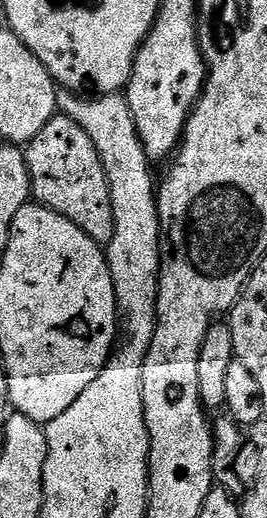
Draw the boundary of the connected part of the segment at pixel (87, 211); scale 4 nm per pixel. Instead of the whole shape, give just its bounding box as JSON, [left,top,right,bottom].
[26,114,115,246]

